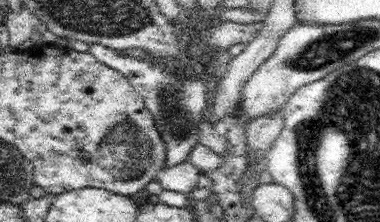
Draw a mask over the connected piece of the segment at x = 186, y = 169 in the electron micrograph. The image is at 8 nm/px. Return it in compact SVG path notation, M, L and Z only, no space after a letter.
M188 161L173 167L165 167L157 174L157 181L164 190L189 194L197 188L201 172Z

